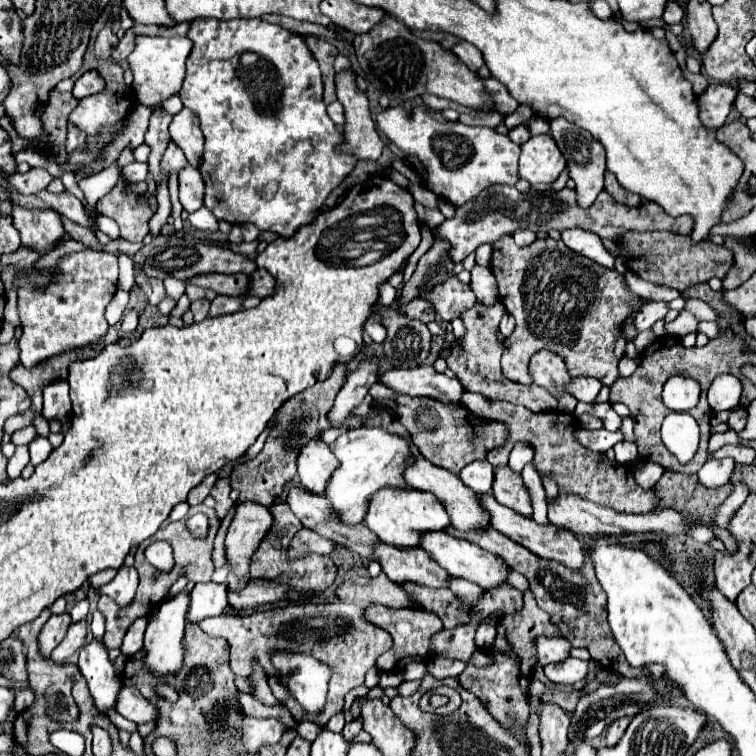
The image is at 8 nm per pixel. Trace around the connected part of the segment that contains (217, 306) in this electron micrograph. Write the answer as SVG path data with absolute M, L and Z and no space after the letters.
M218 295L212 303L210 303L210 317L218 317L218 315L228 315L234 311L242 309L242 299L240 297L226 297L226 295Z

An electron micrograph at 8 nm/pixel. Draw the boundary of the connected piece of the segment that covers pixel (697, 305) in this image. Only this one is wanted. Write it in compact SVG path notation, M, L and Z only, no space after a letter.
M686 299L684 309L690 311L698 321L714 321L716 319L716 311L700 299Z

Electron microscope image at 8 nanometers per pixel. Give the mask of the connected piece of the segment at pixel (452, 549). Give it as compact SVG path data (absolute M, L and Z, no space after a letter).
M428 531L424 535L420 535L420 547L430 555L432 561L436 561L442 569L446 569L452 577L462 577L468 579L472 583L478 583L480 587L488 589L488 587L498 587L500 583L506 581L508 575L508 567L504 563L500 563L496 559L496 555L480 549L478 545L464 541L464 539L456 539L450 537L442 531Z

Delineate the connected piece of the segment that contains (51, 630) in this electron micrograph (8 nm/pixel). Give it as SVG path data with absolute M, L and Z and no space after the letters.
M60 613L60 615L52 615L46 625L42 627L42 631L38 633L38 653L48 659L52 649L64 639L66 631L68 631L68 625L72 623L70 615L68 613Z

